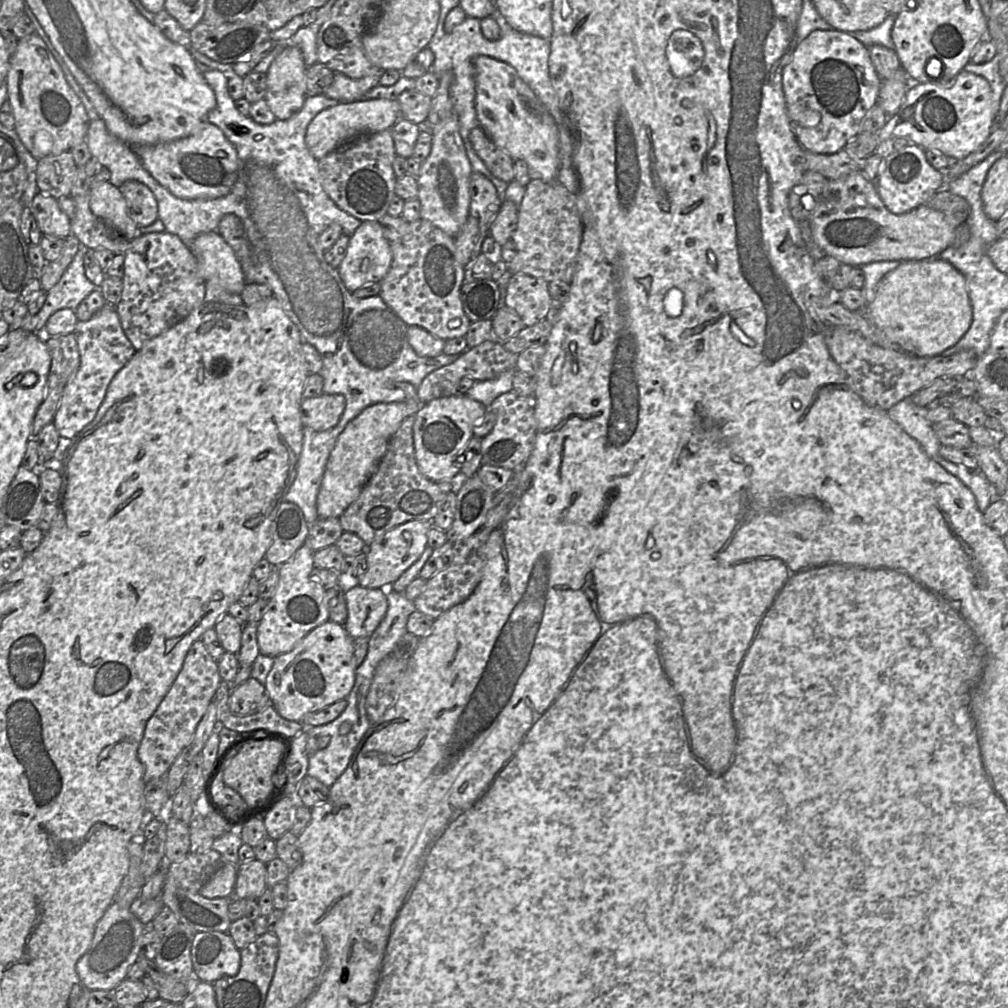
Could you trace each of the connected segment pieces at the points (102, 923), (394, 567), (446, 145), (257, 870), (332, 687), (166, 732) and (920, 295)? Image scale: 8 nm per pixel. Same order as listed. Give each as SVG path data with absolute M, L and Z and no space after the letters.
M111 903L98 921L91 945L76 963L76 972L89 990L114 990L140 957L141 938L150 928L143 924L129 908Z
M408 521L386 532L366 549L366 569L355 581L365 588L391 587L422 555L428 546L428 531L433 521Z
M454 111L448 118L434 125L431 133L432 148L421 164L417 178L420 218L455 237L469 216L472 167L459 132L459 119Z
M258 859L240 863L233 895L236 899L257 900L267 888L267 867Z
M328 620L311 630L288 653L274 658L264 684L270 703L284 719L302 722L305 715L346 700L356 676L354 640L344 625Z
M201 639L195 641L171 688L147 721L137 756L144 767L145 783L164 776L182 750L187 747L220 685L218 664Z
M939 257L900 262L882 279L873 301L863 309L863 313L892 342L898 344L901 351L920 357L940 355L954 346L972 323L972 306L965 277L950 262Z

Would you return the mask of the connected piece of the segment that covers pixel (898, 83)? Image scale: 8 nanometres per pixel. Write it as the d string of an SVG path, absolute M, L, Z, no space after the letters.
M900 67L892 77L881 80L878 105L884 110L888 116L896 115L903 103L907 91L914 85L919 84L902 68Z

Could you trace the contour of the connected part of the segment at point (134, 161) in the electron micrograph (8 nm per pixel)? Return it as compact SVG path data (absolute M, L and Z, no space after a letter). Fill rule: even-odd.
M66 63L58 64L67 83L85 108L89 119L86 143L92 157L102 167L110 171L110 183L119 188L125 181L138 181L146 185L157 200L158 219L149 226L139 228L138 236L167 232L179 237L189 248L194 239L200 234L217 231L218 224L224 215L234 214L239 217L251 245L249 257L240 259L246 283L266 284L271 288L273 296L280 302L282 308L297 326L303 342L314 346L322 358L323 367L319 374L324 379L323 393L345 396L344 412L334 428L318 432L309 427L304 427L303 447L297 465L296 477L285 496L286 501L293 502L301 508L307 523L313 524L319 519L316 502L326 464L339 435L346 425L368 406L377 403L405 402L406 394L395 386L396 382L408 382L417 389L428 374L453 363L460 356L444 353L435 357L418 356L408 342L408 325L387 305L382 297L376 295L363 299L356 298L345 287L338 268L332 267L325 261L324 252L318 244L318 238L322 231L330 224L338 224L342 227L343 233L350 236L362 223L359 219L338 208L327 195L321 183L319 161L312 156L305 144L306 130L313 118L322 110L338 105L339 100L330 99L324 94L307 96L302 108L289 119L276 120L269 125L260 125L250 117L245 117L237 111L233 99L228 94L228 77L224 73L218 70L205 71L203 76L214 91L217 102L216 107L208 113L206 121L217 126L235 147L238 156L237 179L231 191L223 197L215 199L180 199L162 186L142 166L133 147L109 133L103 120Z

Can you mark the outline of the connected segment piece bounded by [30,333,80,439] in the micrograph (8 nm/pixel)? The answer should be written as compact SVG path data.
M74 333L48 337L46 345L51 355L47 389L33 418L30 439L36 437L45 425L53 423L63 390L74 378L80 366L79 349Z

